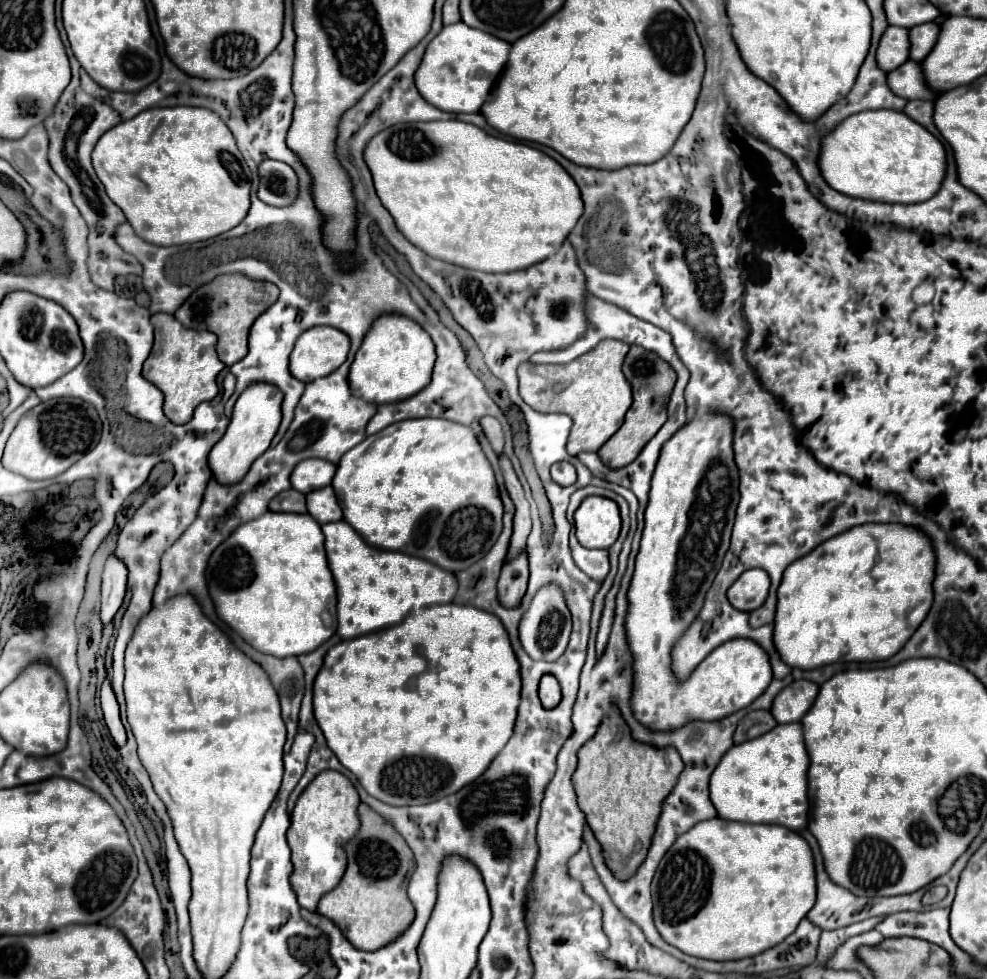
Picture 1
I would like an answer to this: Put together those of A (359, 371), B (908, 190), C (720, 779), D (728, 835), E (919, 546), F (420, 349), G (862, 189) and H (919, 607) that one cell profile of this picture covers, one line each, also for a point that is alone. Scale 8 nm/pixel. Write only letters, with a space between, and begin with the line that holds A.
A F
B G
C
D
E H

